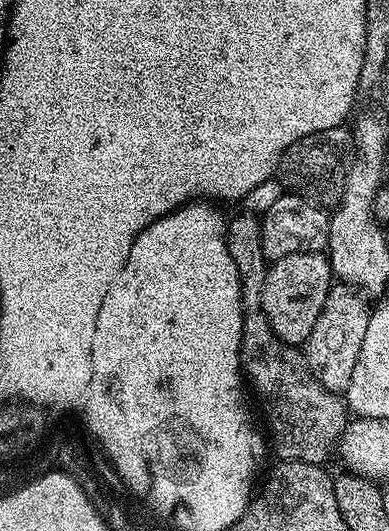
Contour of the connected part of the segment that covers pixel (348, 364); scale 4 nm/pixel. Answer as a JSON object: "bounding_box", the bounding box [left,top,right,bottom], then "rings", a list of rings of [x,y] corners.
{"bounding_box":[304,283,371,394],"rings":[[[345,283],[331,284],[328,299],[324,299],[324,311],[320,311],[320,319],[316,319],[316,327],[312,327],[312,335],[308,335],[304,346],[306,362],[312,375],[330,393],[345,394],[348,383],[352,383],[352,371],[356,367],[356,359],[360,359],[360,343],[364,343],[364,331],[368,331],[368,319],[371,306],[366,305],[367,298],[354,286]]]}

